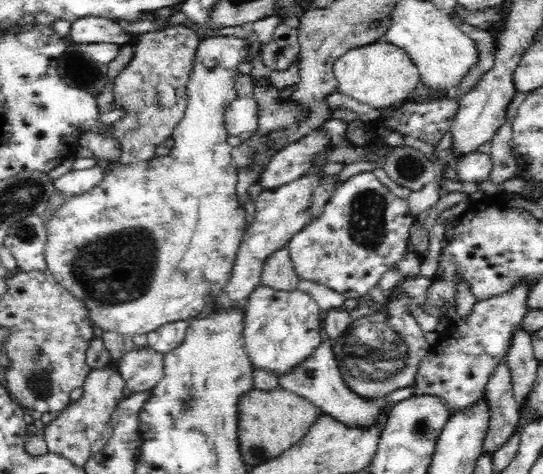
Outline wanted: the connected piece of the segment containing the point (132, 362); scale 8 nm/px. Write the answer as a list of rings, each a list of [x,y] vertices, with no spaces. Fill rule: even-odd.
[[[134,347],[122,355],[116,370],[133,392],[149,391],[164,375],[164,354],[149,347]]]

